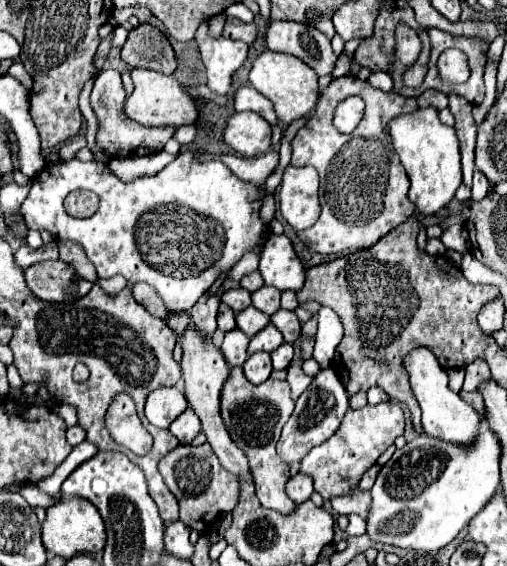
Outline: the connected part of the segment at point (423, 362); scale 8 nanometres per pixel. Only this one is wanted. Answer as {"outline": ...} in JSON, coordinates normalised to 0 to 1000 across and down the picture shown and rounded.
{"outline":[[[821,615],[813,618],[813,625],[797,633],[797,647],[809,661],[817,700],[832,721],[836,767],[899,788],[927,788],[947,767],[951,739],[923,710],[915,710],[899,693],[884,686],[884,661],[868,650],[868,643],[860,640],[860,629],[844,615]]]}

